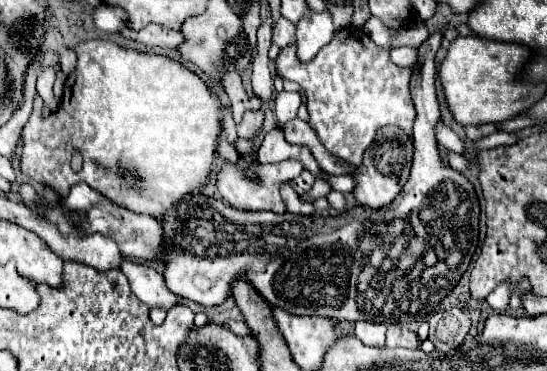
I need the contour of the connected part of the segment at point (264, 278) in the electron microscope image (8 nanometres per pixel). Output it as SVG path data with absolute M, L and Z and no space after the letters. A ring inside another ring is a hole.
M434 33L420 47L420 65L412 73L410 91L412 101L416 105L416 121L414 121L414 157L410 179L404 183L402 191L396 199L382 209L370 207L354 207L344 211L338 217L312 217L312 215L276 215L266 211L238 211L234 207L224 205L218 199L210 199L204 195L190 195L178 209L172 209L170 215L164 217L164 237L166 237L166 285L172 293L184 299L192 299L200 305L222 305L226 297L230 297L232 283L238 277L248 279L254 289L274 307L280 307L292 315L320 315L332 317L338 321L372 321L372 323L410 323L422 321L426 315L446 297L460 277L466 273L472 255L478 245L478 217L480 203L474 191L474 185L452 167L442 163L436 141L436 125L442 121L440 103L436 97L436 67L434 53L440 49L442 33ZM364 233L364 255L360 251L358 239ZM450 233L454 241L460 241L460 249L444 251L444 271L442 277L434 277L432 271L424 273L424 253L436 251L432 239L440 241L440 235ZM460 233L466 233L468 239L462 241ZM364 269L364 299L362 291L358 291L360 271Z

